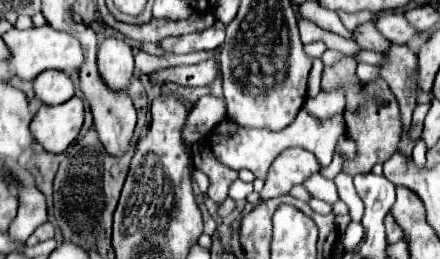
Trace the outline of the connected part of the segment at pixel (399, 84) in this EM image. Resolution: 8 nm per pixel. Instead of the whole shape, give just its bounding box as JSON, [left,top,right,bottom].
[380,45,416,157]

